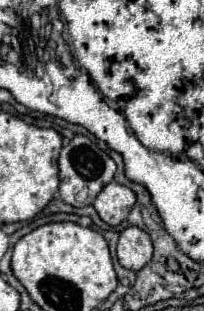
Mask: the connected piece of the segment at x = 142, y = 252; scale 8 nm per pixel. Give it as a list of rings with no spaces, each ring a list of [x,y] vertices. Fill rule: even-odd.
[[[129,226],[121,232],[117,244],[117,258],[123,268],[139,272],[153,256],[151,238],[137,226]]]

